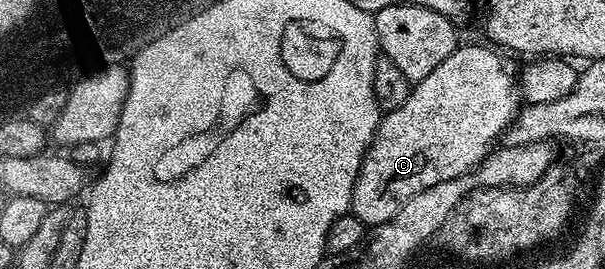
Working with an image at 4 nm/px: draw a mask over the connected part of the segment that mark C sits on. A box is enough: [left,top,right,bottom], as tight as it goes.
[350,45,521,229]

